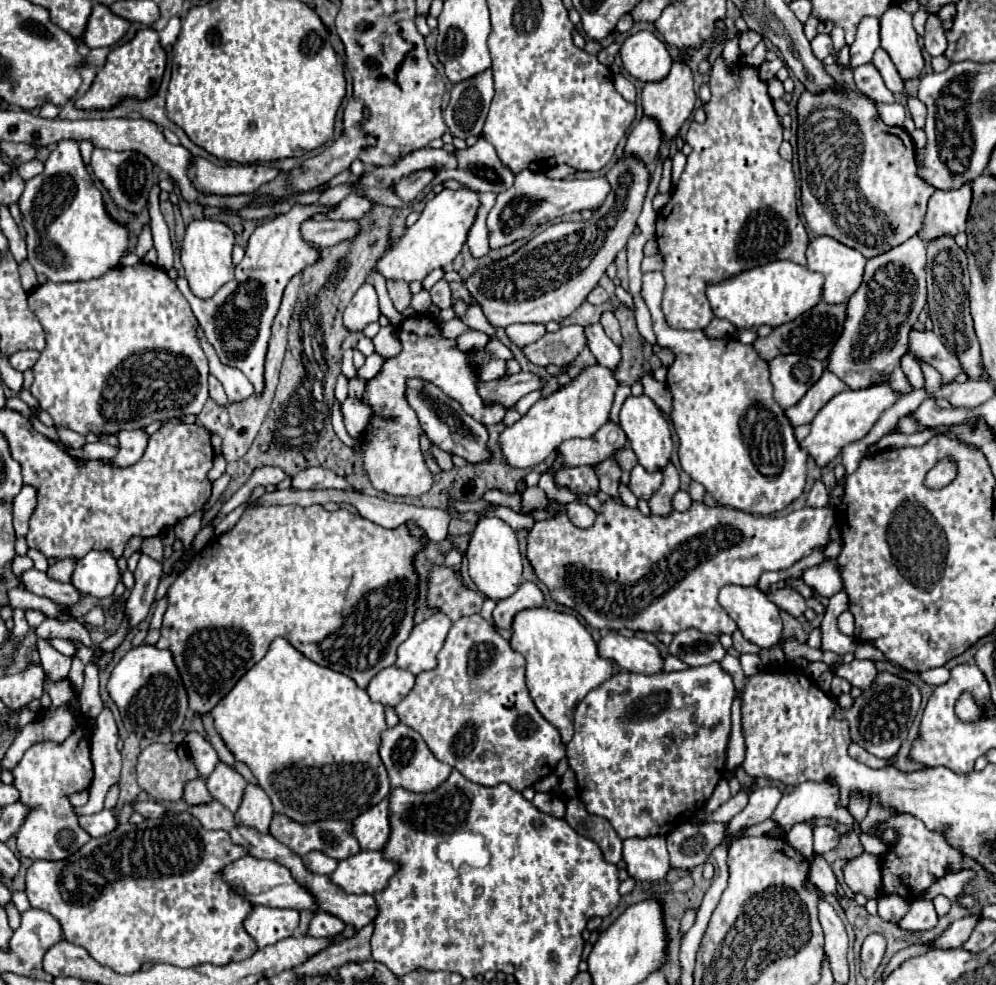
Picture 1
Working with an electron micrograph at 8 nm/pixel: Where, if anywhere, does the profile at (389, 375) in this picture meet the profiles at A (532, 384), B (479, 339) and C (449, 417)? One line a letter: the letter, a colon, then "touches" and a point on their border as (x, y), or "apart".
A: touches (482, 399)
B: touches (457, 348)
C: touches (443, 393)

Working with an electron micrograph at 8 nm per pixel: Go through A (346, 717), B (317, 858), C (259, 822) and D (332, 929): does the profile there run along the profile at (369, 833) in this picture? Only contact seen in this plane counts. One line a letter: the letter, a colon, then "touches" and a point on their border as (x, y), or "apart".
A: touches (370, 807)
B: apart
C: apart
D: apart

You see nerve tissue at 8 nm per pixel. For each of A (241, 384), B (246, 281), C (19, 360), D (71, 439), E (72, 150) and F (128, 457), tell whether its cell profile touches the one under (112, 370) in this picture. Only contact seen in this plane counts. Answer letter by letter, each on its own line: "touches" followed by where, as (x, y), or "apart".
A: touches (203, 351)
B: touches (188, 302)
C: touches (37, 360)
D: touches (72, 430)
E: touches (86, 279)
F: touches (130, 430)

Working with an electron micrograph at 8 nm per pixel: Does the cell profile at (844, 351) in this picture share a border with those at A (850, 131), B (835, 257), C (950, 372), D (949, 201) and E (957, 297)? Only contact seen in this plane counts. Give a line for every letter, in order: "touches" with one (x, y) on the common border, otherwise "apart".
A: touches (892, 247)
B: touches (860, 283)
C: touches (909, 341)
D: touches (921, 238)
E: touches (926, 275)

